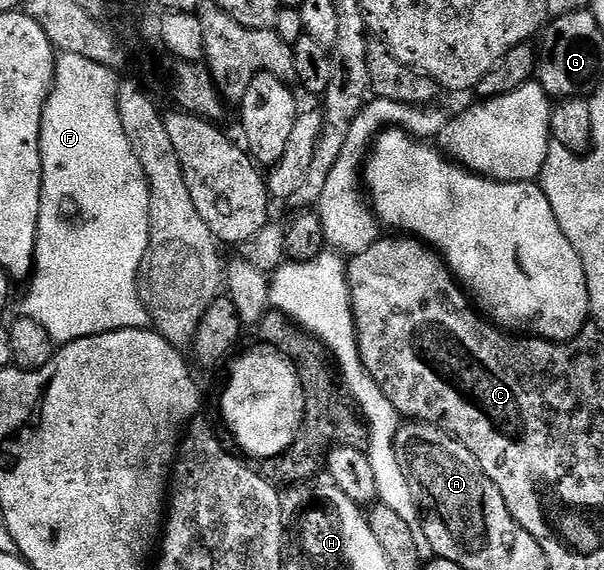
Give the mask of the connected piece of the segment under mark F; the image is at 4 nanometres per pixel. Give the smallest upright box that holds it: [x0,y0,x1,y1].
[21,53,151,344]

